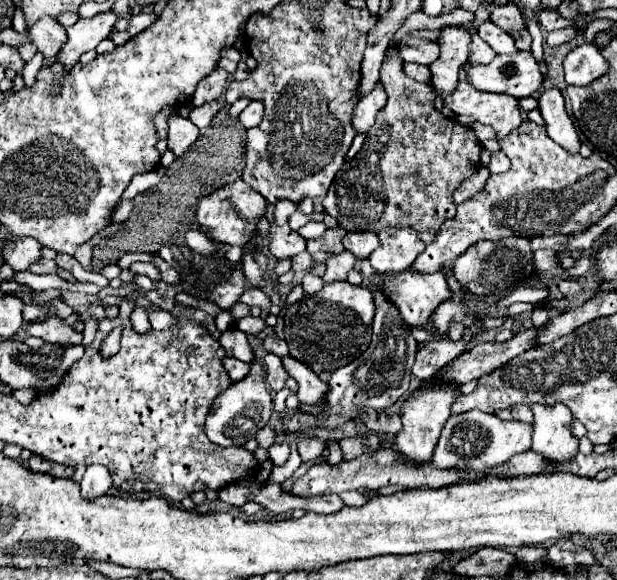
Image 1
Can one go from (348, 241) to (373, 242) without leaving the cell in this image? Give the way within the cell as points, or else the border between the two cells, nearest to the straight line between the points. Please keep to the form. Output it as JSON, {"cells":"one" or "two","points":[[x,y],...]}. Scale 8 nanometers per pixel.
{"cells":"one","points":[[347,244]]}

